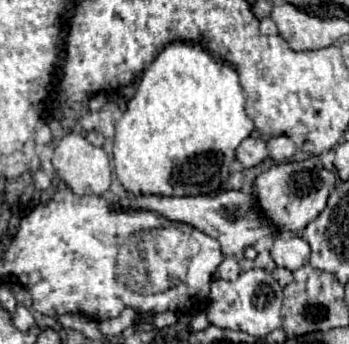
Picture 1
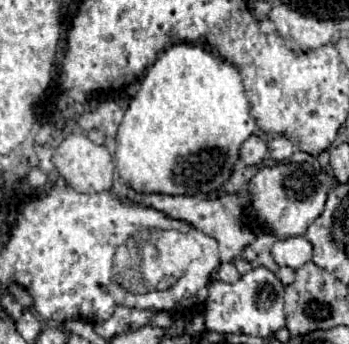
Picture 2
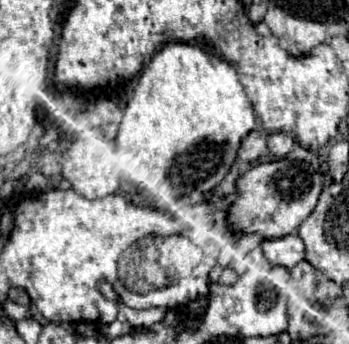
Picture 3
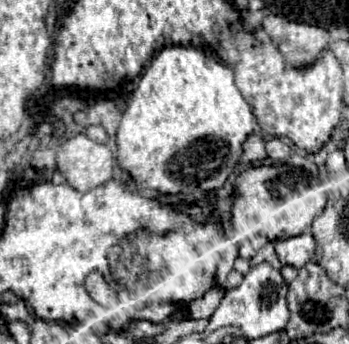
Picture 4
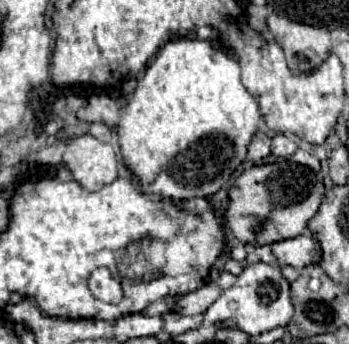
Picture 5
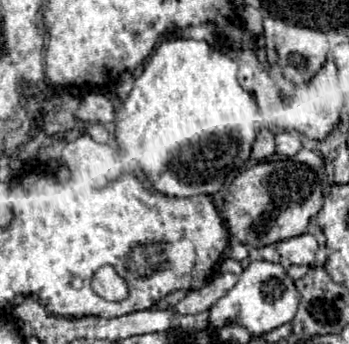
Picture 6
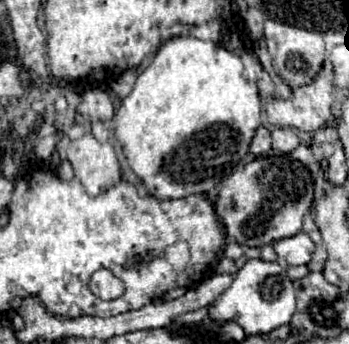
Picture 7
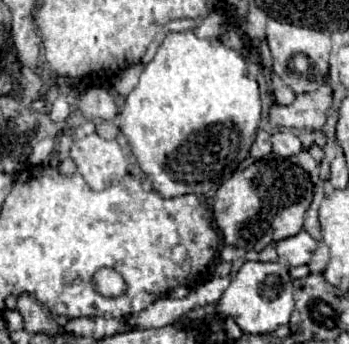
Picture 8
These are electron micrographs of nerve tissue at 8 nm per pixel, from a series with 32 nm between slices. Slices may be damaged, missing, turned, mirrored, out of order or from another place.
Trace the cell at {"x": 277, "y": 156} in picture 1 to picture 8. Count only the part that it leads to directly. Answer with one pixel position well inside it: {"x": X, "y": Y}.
{"x": 286, "y": 144}

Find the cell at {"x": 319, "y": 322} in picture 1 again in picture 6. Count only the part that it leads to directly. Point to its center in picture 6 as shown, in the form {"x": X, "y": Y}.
{"x": 326, "y": 307}

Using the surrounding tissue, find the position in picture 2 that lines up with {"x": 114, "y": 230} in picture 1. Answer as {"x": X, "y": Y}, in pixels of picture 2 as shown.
{"x": 113, "y": 229}

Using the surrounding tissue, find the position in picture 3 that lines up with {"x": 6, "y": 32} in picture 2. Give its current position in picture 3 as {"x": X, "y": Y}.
{"x": 3, "y": 29}

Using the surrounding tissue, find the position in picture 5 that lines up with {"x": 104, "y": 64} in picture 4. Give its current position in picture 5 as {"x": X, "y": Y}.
{"x": 108, "y": 61}

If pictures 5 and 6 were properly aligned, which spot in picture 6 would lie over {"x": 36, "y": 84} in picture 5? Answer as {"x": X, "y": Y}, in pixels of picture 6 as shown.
{"x": 32, "y": 85}

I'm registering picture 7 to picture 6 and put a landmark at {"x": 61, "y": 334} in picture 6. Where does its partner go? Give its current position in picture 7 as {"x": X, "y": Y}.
{"x": 59, "y": 335}

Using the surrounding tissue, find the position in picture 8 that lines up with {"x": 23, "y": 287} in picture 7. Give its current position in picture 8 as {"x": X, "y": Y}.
{"x": 20, "y": 285}

